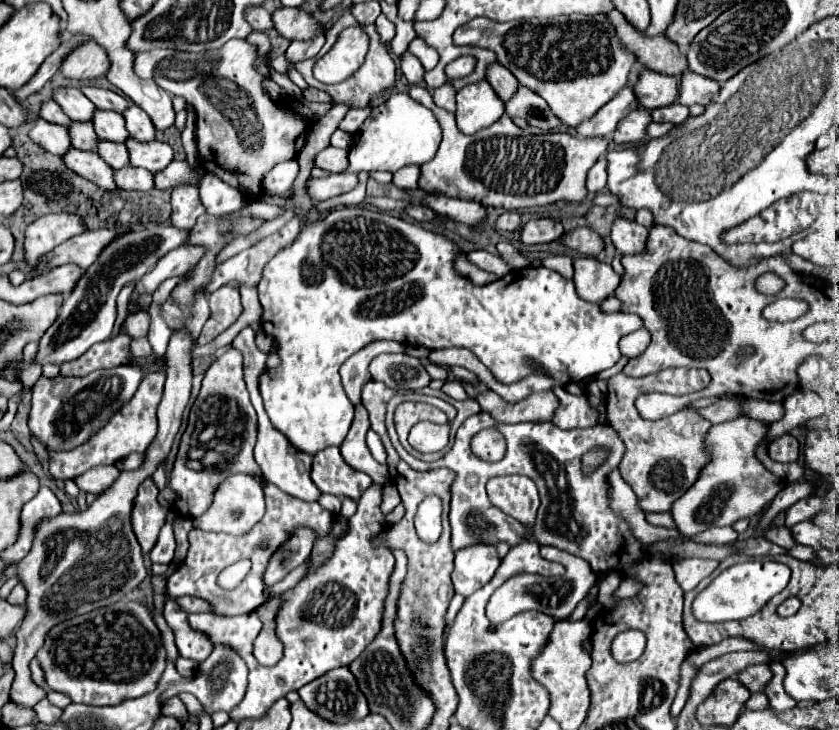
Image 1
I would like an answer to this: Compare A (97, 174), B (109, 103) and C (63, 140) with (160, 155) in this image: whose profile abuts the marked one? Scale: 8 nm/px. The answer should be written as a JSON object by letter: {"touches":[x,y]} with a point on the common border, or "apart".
{"A":"apart","B":"apart","C":"apart"}

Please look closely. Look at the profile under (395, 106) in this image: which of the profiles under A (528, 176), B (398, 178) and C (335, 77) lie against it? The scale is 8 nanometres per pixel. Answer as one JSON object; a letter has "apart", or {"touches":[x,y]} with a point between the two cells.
{"A":{"touches":[435,118]},"B":{"touches":[406,166]},"C":"apart"}

